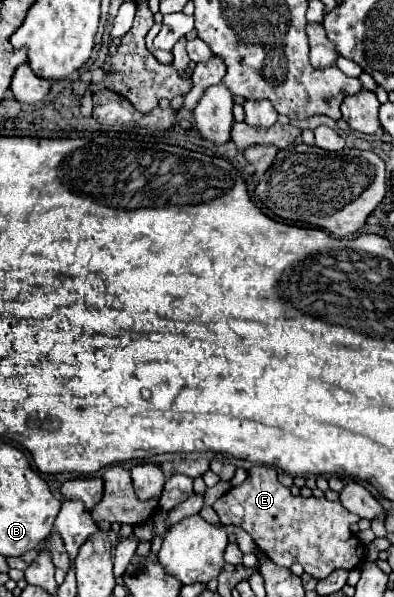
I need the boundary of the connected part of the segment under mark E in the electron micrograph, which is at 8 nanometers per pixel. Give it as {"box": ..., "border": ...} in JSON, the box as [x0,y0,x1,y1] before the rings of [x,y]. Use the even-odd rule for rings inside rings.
{"box":[214,468,364,580],"border":[[[250,468],[246,482],[234,486],[220,500],[216,500],[214,510],[222,524],[244,528],[274,564],[290,568],[294,562],[298,562],[304,572],[316,580],[326,578],[334,570],[358,568],[364,562],[364,556],[360,554],[360,540],[354,538],[350,530],[350,526],[360,518],[348,512],[338,500],[330,502],[314,496],[292,496],[290,488],[278,482],[274,468]]]}

